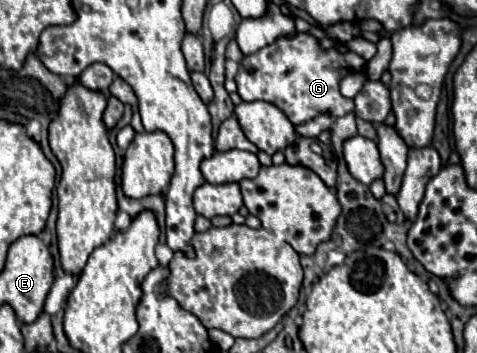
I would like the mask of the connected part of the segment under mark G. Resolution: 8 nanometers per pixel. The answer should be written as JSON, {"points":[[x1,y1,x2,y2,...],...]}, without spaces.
{"points":[[297,34,295,38,279,38,259,52,245,56,239,64,235,82,243,102,271,102,279,106,295,126,299,126,323,112,329,112,335,118,353,112,353,100,339,94,339,80,363,66,365,60,355,52,339,54,333,48,325,52,313,36]]}

